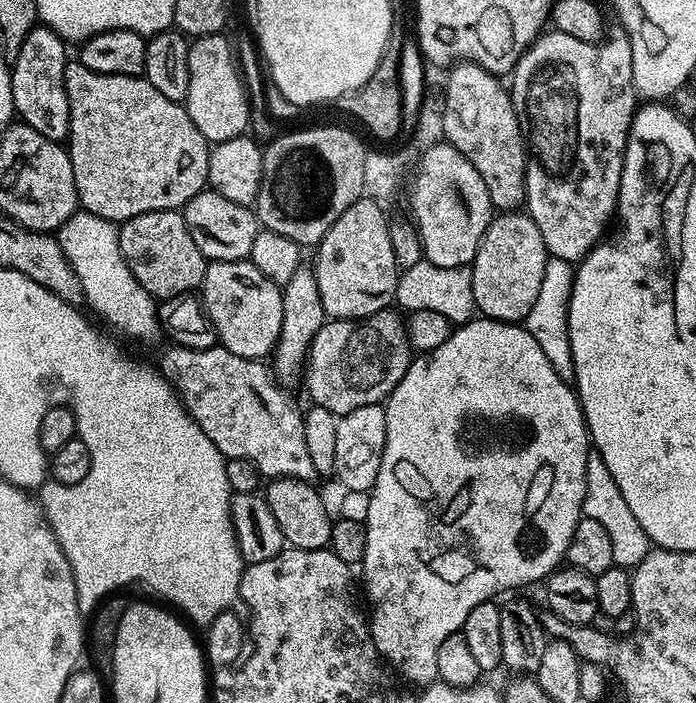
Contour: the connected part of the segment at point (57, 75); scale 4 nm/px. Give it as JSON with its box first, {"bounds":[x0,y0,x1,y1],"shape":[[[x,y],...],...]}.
{"bounds":[11,26,70,142],"shape":[[[37,26],[30,30],[30,34],[26,34],[26,42],[22,42],[22,50],[18,50],[18,58],[11,65],[15,115],[23,123],[34,126],[38,134],[46,134],[46,138],[57,142],[67,141],[70,126],[70,106],[64,85],[64,65],[69,63],[70,56],[64,53],[64,48],[66,48],[65,41],[60,39],[54,29]]]}

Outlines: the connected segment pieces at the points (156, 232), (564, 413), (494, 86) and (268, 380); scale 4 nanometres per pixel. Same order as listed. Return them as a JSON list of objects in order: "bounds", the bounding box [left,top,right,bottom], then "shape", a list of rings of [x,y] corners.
[{"bounds":[119,208,209,301],"shape":[[[167,208],[138,214],[119,225],[120,249],[126,266],[140,285],[157,301],[195,293],[204,283],[209,266],[198,243],[194,242],[183,211]]]},{"bounds":[362,318,590,686],"shape":[[[473,318],[466,324],[461,324],[453,331],[450,338],[446,338],[446,342],[442,342],[442,346],[438,346],[438,350],[428,354],[420,354],[411,361],[409,368],[405,372],[405,376],[398,382],[397,386],[386,399],[386,446],[382,454],[382,466],[378,466],[378,478],[374,482],[369,498],[370,508],[366,521],[366,554],[364,555],[364,563],[362,571],[364,571],[364,580],[368,583],[368,600],[372,603],[372,612],[370,608],[370,627],[372,629],[372,641],[374,646],[380,652],[381,657],[397,673],[401,672],[408,680],[413,680],[419,686],[427,686],[438,677],[438,649],[442,647],[442,642],[446,642],[446,638],[450,638],[450,634],[461,631],[469,616],[470,610],[474,610],[474,606],[478,606],[482,602],[499,597],[499,592],[508,592],[511,588],[524,588],[527,584],[536,584],[552,575],[557,568],[561,567],[562,561],[568,555],[568,547],[570,546],[570,538],[574,538],[574,530],[578,526],[581,515],[584,510],[584,499],[586,498],[586,470],[588,469],[588,457],[590,455],[590,437],[588,434],[588,424],[584,421],[584,411],[580,409],[580,398],[576,395],[573,385],[562,379],[554,370],[554,366],[550,366],[550,358],[546,358],[546,354],[542,354],[542,346],[538,346],[538,342],[534,342],[534,338],[528,332],[527,327],[521,326],[519,323],[506,324],[502,320],[490,320],[487,318]]]},{"bounds":[444,62,530,210],"shape":[[[460,62],[451,69],[448,85],[444,88],[444,132],[447,143],[453,144],[457,150],[482,174],[482,182],[486,182],[486,190],[490,194],[490,202],[496,210],[516,210],[525,203],[524,179],[530,159],[529,149],[524,143],[524,133],[520,130],[520,119],[516,116],[516,107],[507,87],[499,84],[493,73],[487,72],[481,64]]]},{"bounds":[159,346,317,482],"shape":[[[168,346],[160,356],[159,371],[165,380],[176,389],[176,395],[184,403],[184,408],[198,422],[202,434],[218,446],[218,450],[228,460],[249,460],[260,472],[261,477],[275,478],[289,476],[309,482],[317,479],[317,472],[306,454],[306,434],[301,409],[292,405],[292,400],[276,385],[274,377],[268,373],[267,363],[247,360],[238,354],[230,354],[222,346],[210,348],[185,348]]]}]

